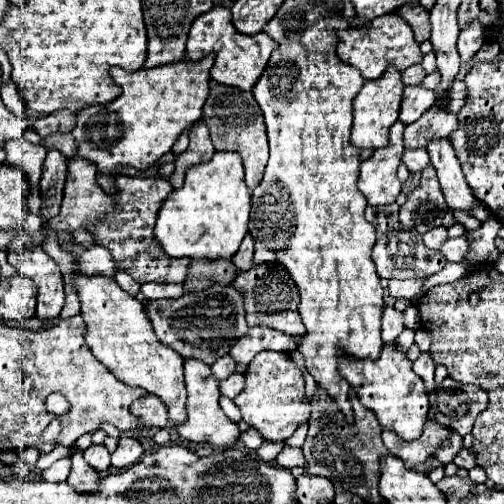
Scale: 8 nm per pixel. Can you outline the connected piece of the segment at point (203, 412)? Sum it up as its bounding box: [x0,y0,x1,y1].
[178,359,240,449]

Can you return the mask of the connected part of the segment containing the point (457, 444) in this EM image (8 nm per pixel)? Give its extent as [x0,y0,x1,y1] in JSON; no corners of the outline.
[434,433,462,463]

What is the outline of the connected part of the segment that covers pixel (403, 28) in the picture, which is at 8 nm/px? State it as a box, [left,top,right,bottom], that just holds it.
[338,13,422,79]

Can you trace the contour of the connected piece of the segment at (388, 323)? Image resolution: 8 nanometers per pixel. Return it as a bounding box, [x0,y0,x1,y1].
[382,307,404,343]

